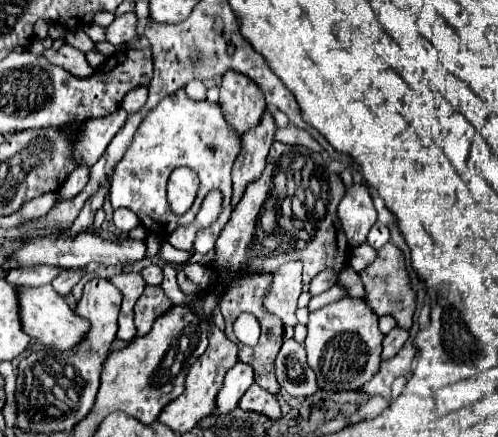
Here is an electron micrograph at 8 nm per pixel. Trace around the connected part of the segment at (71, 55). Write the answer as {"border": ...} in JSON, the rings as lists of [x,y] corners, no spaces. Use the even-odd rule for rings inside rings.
{"border":[[[64,43],[60,47],[60,51],[54,51],[54,49],[46,49],[44,51],[44,57],[52,63],[52,65],[58,65],[62,69],[66,69],[68,73],[72,73],[74,77],[90,77],[90,73],[94,73],[94,69],[90,69],[86,57],[82,51],[74,49],[72,45]]]}

